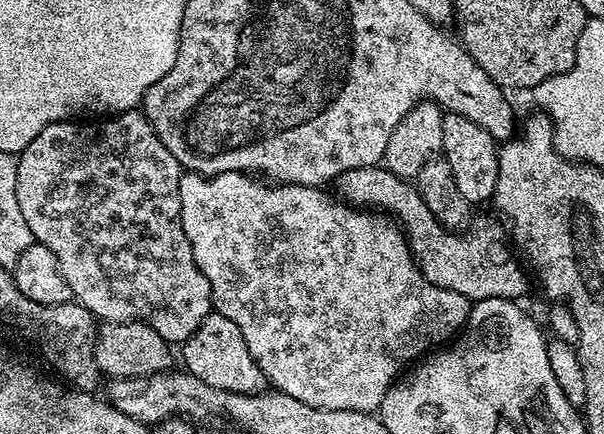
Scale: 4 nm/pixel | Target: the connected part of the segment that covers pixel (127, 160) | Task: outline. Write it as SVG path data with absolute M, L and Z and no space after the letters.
M127 111L119 113L109 118L111 121L98 121L102 119L90 119L85 125L82 119L71 119L68 121L57 121L48 127L44 127L40 131L40 135L36 135L36 139L32 139L32 143L28 143L28 147L24 147L21 153L17 154L18 158L18 174L16 175L16 187L18 188L18 202L20 203L20 212L24 214L24 223L28 223L28 231L32 231L35 242L44 247L48 247L48 251L52 251L52 255L56 255L56 263L60 263L60 271L64 275L64 279L68 279L68 287L72 287L72 298L77 304L83 305L89 313L94 314L95 318L102 323L113 323L115 321L143 321L148 327L152 327L160 334L162 338L171 343L181 343L189 339L194 332L200 327L200 323L212 312L212 302L210 300L210 284L208 279L204 279L204 271L200 271L200 267L196 267L196 259L192 247L188 243L188 235L184 235L184 227L182 226L182 216L180 215L180 179L183 175L183 168L179 165L176 155L172 155L172 151L168 151L168 147L164 147L164 143L160 143L160 139L156 135L156 131L151 127L150 120L146 118L145 113L141 111Z

